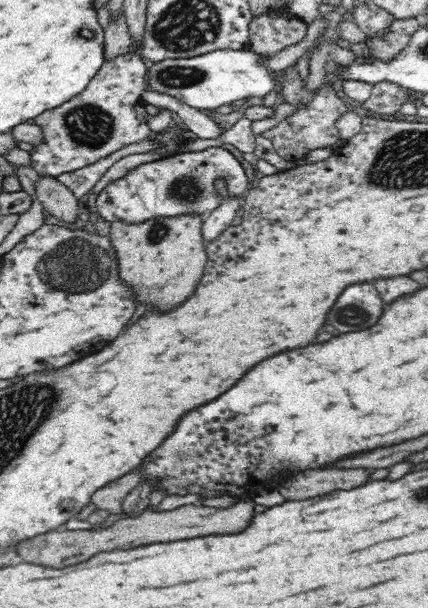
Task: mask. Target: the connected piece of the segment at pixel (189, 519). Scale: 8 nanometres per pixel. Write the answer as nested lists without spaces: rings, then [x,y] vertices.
[[[240,499],[234,505],[225,509],[208,508],[201,505],[184,505],[175,510],[165,511],[144,509],[140,515],[129,516],[114,522],[113,525],[99,530],[91,529],[54,529],[45,534],[33,535],[16,543],[16,553],[24,563],[34,563],[42,567],[62,569],[74,563],[82,563],[96,553],[116,551],[116,549],[134,549],[150,543],[168,543],[178,539],[190,539],[194,535],[212,535],[212,533],[230,533],[242,531],[246,523],[256,514],[254,503],[248,499]]]

